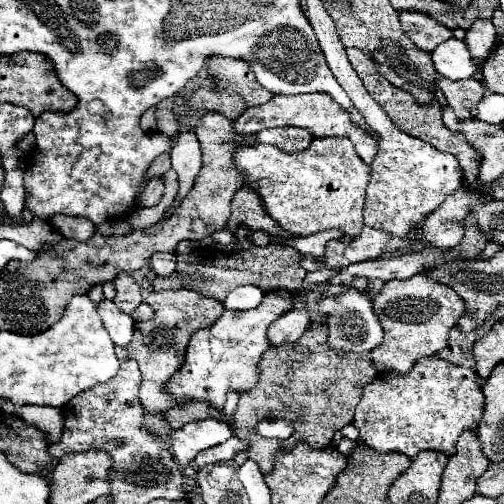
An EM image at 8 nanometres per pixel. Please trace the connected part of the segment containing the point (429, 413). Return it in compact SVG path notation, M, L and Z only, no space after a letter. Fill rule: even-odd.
M433 355L417 361L405 377L383 373L367 383L355 407L353 425L359 429L361 441L375 451L397 451L413 459L423 449L453 455L457 437L465 429L475 431L481 413L483 391L475 371Z

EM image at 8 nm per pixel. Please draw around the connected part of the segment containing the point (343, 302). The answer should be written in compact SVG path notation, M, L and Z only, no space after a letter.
M347 287L339 297L323 297L319 307L327 313L329 325L329 345L335 351L373 351L383 339L383 327L379 327L379 319L375 319L371 299L365 293Z

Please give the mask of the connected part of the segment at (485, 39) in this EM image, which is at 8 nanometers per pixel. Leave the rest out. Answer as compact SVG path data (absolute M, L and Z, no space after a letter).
M477 19L469 29L467 29L467 37L465 43L473 55L473 59L477 63L483 63L487 59L487 55L491 53L493 45L497 39L497 31L495 25L487 19Z

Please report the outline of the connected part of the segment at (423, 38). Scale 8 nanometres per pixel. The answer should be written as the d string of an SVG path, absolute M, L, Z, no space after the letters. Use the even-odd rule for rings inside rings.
M399 11L399 21L407 37L427 53L431 53L439 43L453 37L451 29L419 11Z

